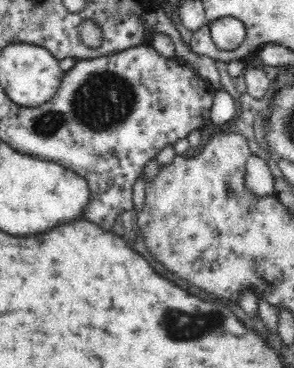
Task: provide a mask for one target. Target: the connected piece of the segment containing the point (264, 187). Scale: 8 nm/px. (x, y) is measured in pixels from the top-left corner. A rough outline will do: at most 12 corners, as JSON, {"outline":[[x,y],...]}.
{"outline":[[252,154],[244,189],[252,199],[275,195],[268,160]]}

